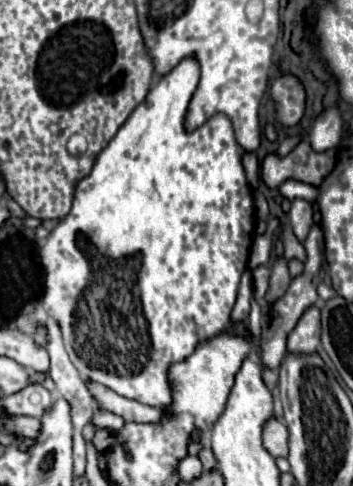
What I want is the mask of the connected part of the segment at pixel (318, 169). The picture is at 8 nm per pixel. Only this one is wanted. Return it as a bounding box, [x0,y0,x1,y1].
[262,140,336,188]

